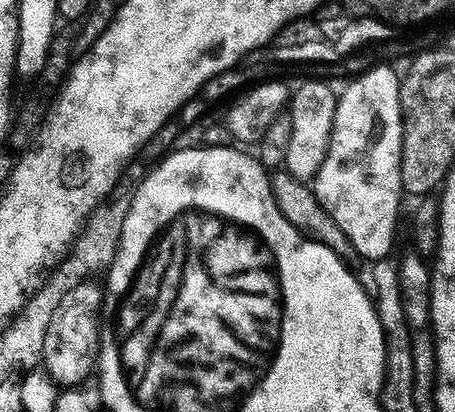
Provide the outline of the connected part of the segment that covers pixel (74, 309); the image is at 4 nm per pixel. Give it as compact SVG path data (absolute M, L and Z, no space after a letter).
M86 278L80 284L74 284L71 290L67 290L51 318L50 325L47 326L47 338L42 348L43 366L61 386L84 385L84 380L92 372L94 375L99 364L105 293L100 283L97 285L92 282L92 279Z

